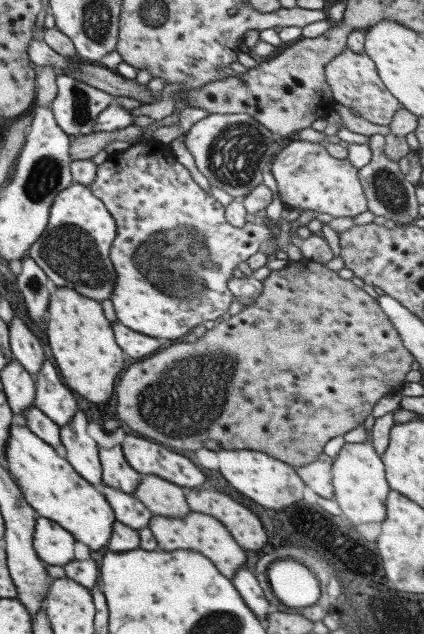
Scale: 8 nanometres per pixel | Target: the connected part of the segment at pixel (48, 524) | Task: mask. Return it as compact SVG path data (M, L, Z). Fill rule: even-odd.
M34 515L32 546L38 558L49 565L63 567L73 560L74 537L58 523Z

